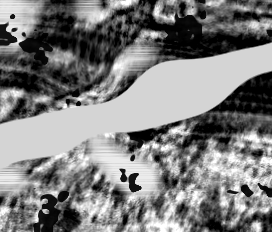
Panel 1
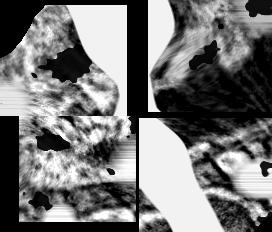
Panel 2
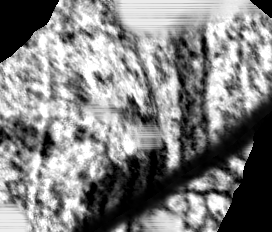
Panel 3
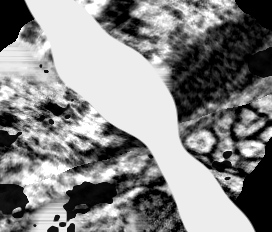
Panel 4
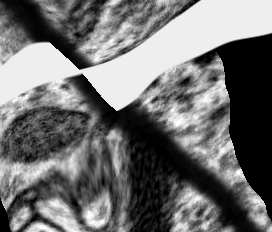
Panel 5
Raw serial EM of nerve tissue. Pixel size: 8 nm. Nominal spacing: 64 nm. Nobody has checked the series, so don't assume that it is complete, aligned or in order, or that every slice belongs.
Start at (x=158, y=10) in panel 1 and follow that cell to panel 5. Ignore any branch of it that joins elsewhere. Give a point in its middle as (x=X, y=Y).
(x=98, y=216)

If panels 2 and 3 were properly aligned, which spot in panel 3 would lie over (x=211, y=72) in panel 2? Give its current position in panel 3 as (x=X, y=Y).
(x=86, y=195)

